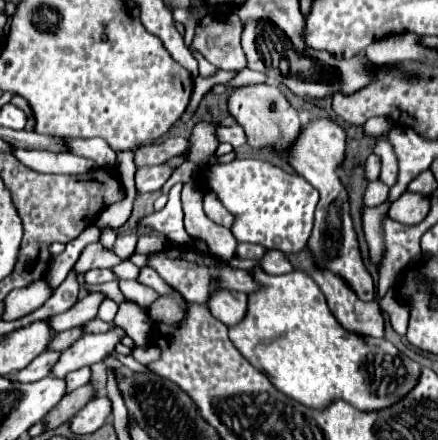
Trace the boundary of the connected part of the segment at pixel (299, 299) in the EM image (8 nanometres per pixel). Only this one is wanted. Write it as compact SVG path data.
M260 267L250 269L250 273L260 283L260 287L248 295L246 317L238 325L230 327L230 341L258 371L270 379L278 391L288 393L288 397L312 409L324 409L334 399L344 399L356 409L374 411L396 403L416 385L416 377L420 377L420 365L402 355L386 339L360 337L342 329L336 317L330 315L324 293L312 277L298 269L278 277L264 273Z

